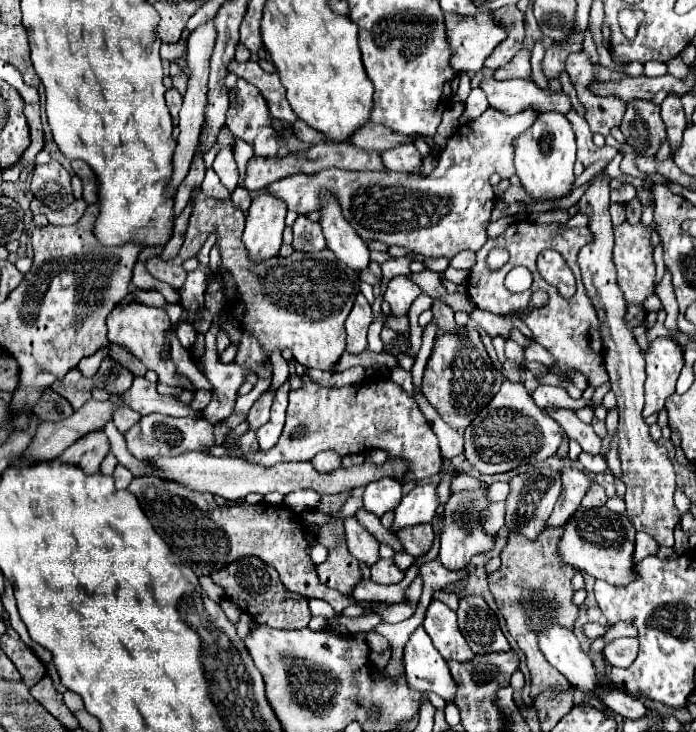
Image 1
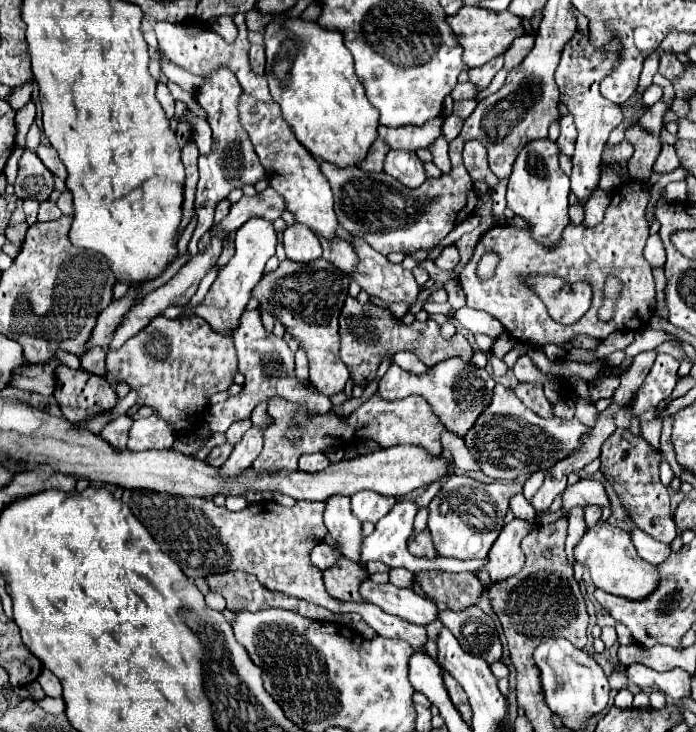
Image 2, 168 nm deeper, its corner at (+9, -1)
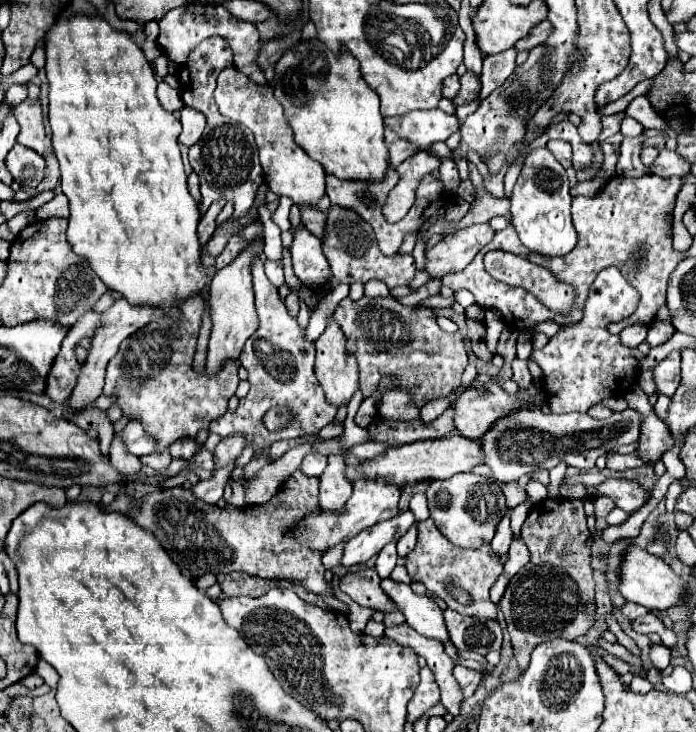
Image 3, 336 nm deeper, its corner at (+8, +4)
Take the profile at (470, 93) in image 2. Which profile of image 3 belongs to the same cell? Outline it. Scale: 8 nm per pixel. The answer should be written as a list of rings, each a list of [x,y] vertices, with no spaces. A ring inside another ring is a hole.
[[[455,73],[453,77],[447,77],[445,81],[443,81],[443,97],[447,97],[447,99],[455,99],[457,97],[457,93],[459,93],[459,75]]]

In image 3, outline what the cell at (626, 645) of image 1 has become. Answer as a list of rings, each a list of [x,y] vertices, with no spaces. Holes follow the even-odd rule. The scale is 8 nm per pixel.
[[[653,643],[651,649],[649,649],[649,659],[655,665],[655,669],[663,671],[671,661],[671,649],[665,647],[663,643]]]

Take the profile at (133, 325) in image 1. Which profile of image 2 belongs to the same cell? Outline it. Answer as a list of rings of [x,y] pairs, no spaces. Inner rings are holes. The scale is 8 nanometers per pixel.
[[[196,314],[174,320],[158,316],[120,350],[108,350],[106,356],[108,382],[126,382],[138,394],[138,404],[154,408],[154,414],[166,420],[176,436],[194,434],[202,426],[210,396],[228,390],[236,372],[234,342],[216,334]]]

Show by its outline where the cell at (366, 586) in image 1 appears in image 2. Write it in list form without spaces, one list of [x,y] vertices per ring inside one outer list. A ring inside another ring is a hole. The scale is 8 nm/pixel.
[[[366,580],[360,586],[360,594],[364,600],[376,604],[392,616],[404,618],[410,624],[428,626],[438,618],[438,608],[432,600],[412,590],[396,588],[394,584],[374,584],[372,580]]]

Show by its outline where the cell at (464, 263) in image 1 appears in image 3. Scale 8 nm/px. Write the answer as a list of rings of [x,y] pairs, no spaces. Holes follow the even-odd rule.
[[[471,225],[455,231],[453,235],[447,235],[443,241],[439,241],[425,253],[427,271],[433,277],[441,279],[447,273],[465,269],[471,263],[473,255],[481,247],[485,247],[493,233],[495,231],[489,225]]]

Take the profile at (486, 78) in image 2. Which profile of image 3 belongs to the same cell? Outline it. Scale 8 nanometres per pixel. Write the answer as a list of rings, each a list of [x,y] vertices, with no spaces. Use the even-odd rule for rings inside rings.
[[[467,71],[463,77],[461,77],[461,93],[453,99],[455,105],[465,105],[465,103],[471,103],[473,99],[477,99],[477,93],[481,91],[481,81],[475,73]]]

